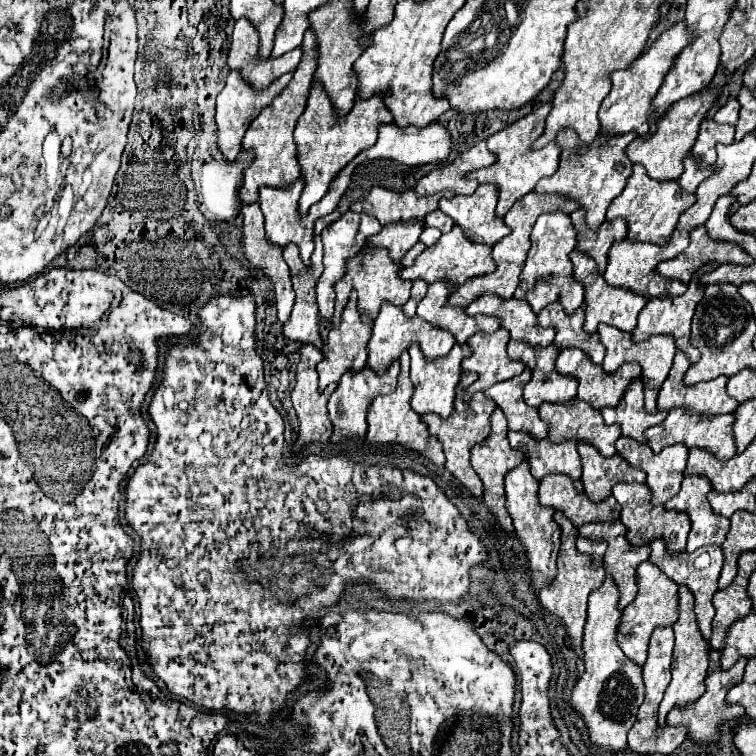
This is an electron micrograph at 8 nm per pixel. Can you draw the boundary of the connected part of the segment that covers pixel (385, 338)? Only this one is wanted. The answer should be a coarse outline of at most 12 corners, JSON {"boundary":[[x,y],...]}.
{"boundary":[[382,304],[368,342],[368,366],[382,374],[410,344],[426,358],[456,338],[396,304]]}

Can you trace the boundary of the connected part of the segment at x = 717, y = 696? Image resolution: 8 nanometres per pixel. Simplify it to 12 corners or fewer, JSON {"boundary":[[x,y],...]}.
{"boundary":[[748,660],[706,678],[706,692],[666,722],[688,726],[700,746],[718,740],[718,726],[744,714],[726,704]]}

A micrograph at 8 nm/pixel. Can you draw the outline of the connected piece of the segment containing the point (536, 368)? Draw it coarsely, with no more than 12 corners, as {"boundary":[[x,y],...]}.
{"boundary":[[508,342],[508,354],[532,370],[526,404],[570,402],[576,378],[554,368],[558,352]]}

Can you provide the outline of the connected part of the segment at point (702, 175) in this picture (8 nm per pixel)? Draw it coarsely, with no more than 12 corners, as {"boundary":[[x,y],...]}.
{"boundary":[[692,156],[684,158],[680,186],[694,192],[712,174],[712,168],[700,170]]}

